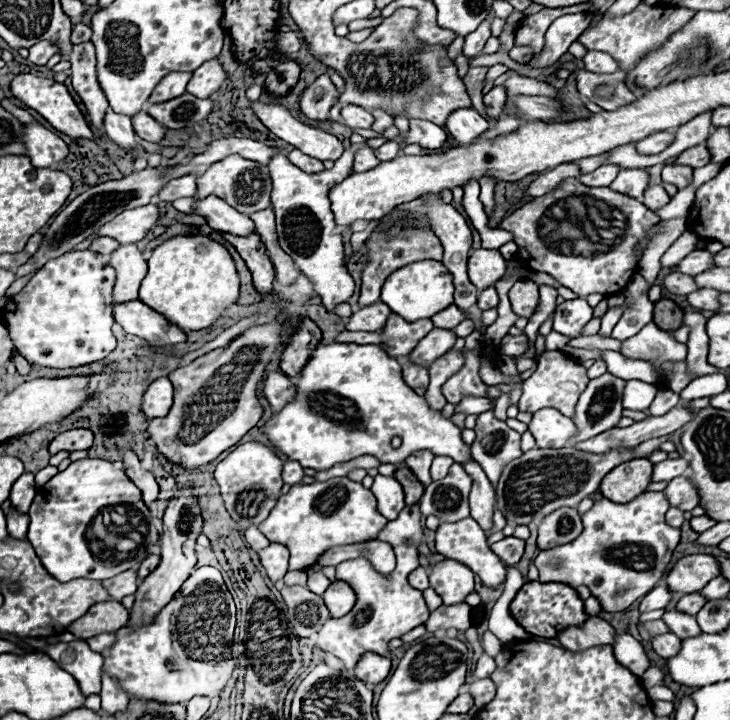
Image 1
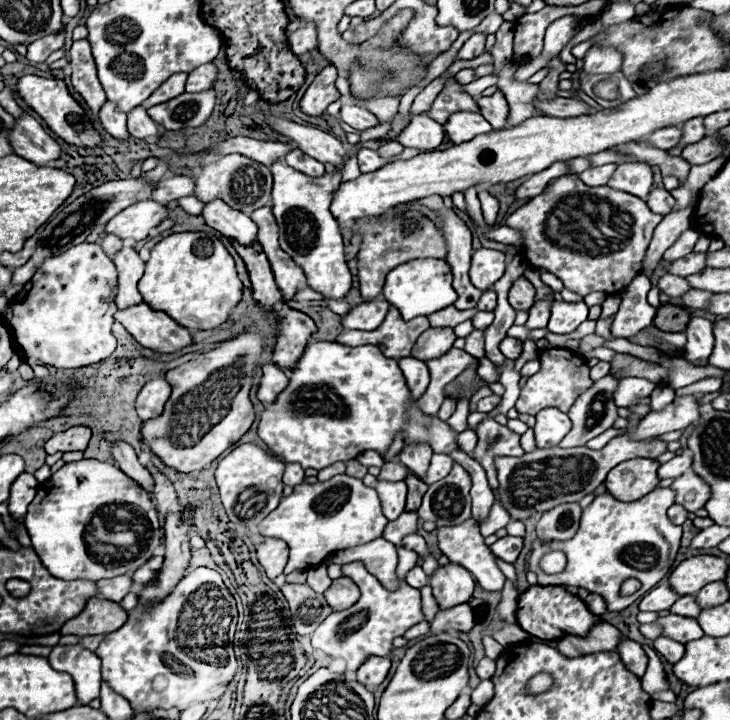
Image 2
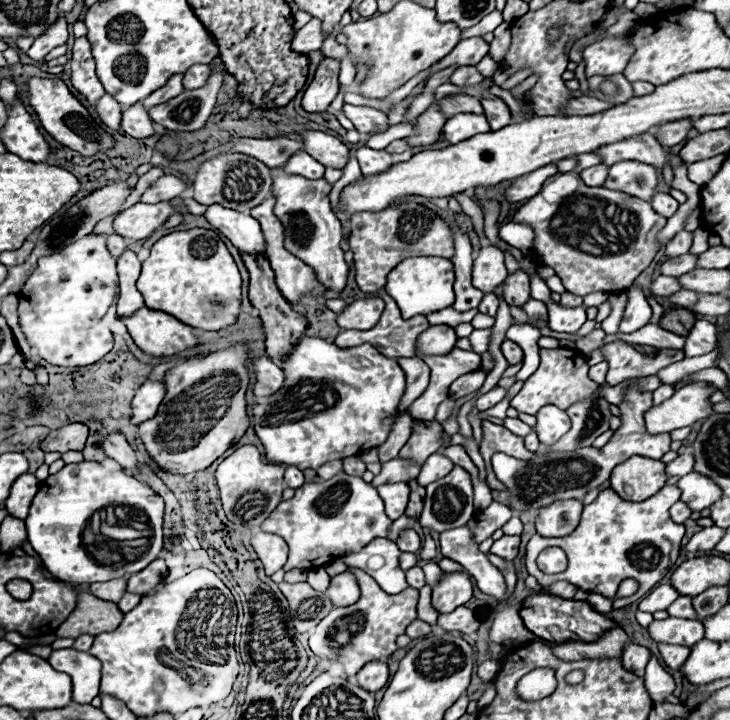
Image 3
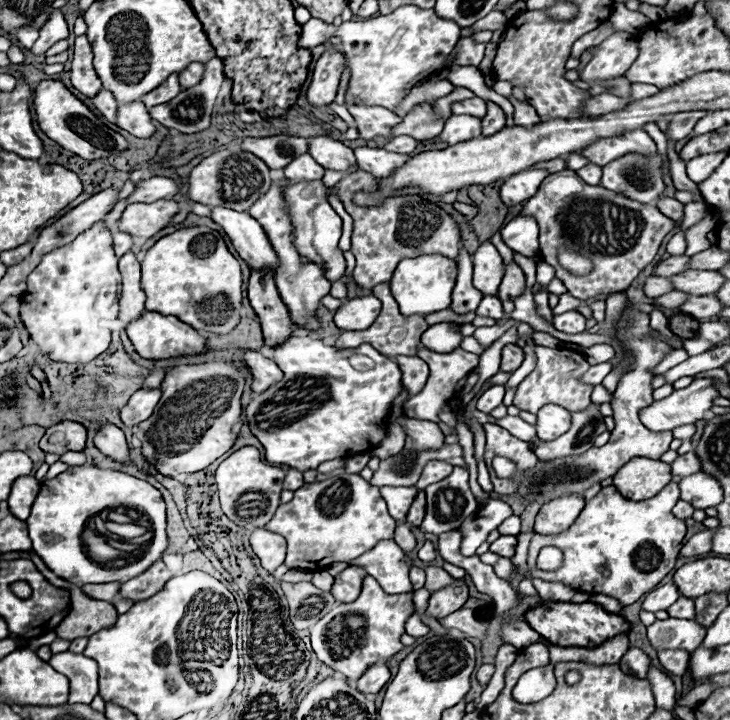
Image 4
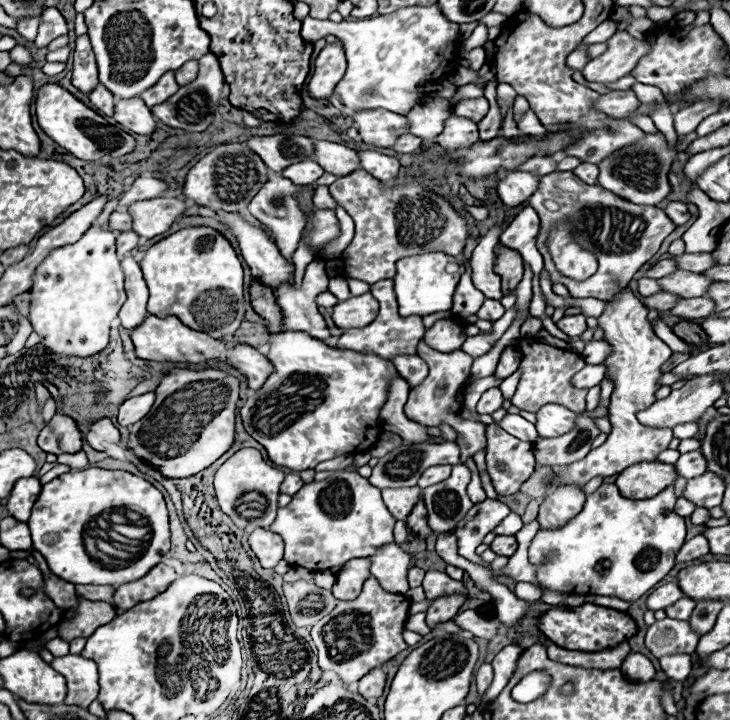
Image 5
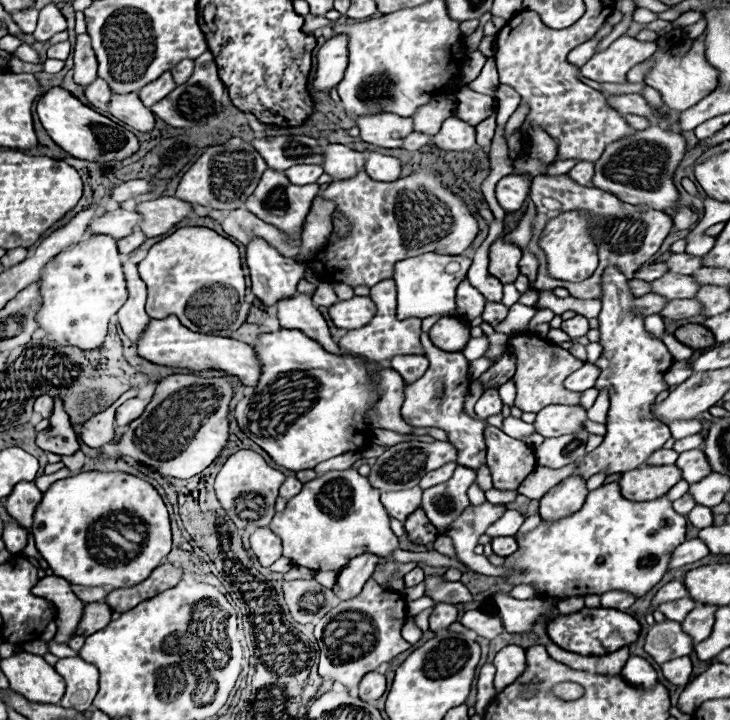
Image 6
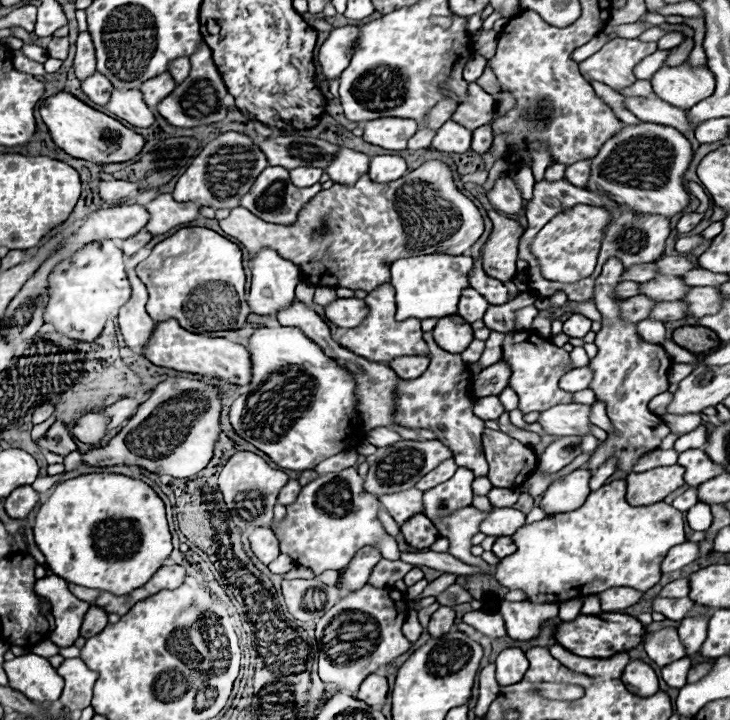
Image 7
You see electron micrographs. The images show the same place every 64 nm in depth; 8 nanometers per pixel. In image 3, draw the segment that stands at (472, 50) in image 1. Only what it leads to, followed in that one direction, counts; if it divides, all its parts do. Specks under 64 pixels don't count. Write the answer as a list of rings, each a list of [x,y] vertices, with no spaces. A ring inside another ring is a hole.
[[[474,36],[474,38],[468,38],[468,40],[458,42],[458,46],[456,46],[446,58],[442,58],[442,62],[434,66],[434,70],[442,70],[442,68],[448,68],[448,66],[452,66],[452,64],[474,66],[474,64],[478,64],[486,54],[488,54],[488,44],[486,44],[480,36]]]

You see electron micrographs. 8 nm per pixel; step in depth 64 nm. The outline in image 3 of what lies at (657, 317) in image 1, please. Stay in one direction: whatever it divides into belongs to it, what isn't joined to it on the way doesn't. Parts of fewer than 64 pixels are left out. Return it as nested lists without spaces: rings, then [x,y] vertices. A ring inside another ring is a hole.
[[[672,308],[672,310],[666,310],[664,316],[660,318],[658,326],[664,328],[664,330],[670,330],[674,334],[680,334],[680,336],[686,336],[690,332],[690,328],[694,326],[694,314],[690,314],[690,310],[682,310],[682,308]]]

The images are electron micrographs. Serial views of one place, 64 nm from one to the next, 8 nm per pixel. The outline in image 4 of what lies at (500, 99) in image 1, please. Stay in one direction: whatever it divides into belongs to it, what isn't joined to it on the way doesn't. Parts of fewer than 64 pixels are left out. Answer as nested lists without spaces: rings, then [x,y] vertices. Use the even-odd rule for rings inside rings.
[[[487,101],[486,104],[486,116],[482,118],[484,120],[484,132],[482,134],[496,134],[498,130],[502,130],[502,126],[506,126],[506,114],[498,104],[494,104],[492,101]]]

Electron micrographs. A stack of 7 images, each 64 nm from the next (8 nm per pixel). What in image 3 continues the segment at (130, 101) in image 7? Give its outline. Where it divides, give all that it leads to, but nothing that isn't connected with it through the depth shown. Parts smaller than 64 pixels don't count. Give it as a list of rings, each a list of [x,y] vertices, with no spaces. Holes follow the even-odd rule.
[[[134,104],[122,112],[122,130],[134,138],[150,138],[154,134],[154,122],[142,104]]]

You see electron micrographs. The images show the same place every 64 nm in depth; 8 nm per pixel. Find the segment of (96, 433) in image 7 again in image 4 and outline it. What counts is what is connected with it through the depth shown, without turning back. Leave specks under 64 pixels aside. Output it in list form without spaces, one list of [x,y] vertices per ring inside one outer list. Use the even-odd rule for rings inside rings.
[[[102,426],[94,438],[94,444],[98,450],[102,450],[106,456],[114,456],[114,460],[126,464],[130,462],[130,448],[126,444],[126,436],[116,426]]]

